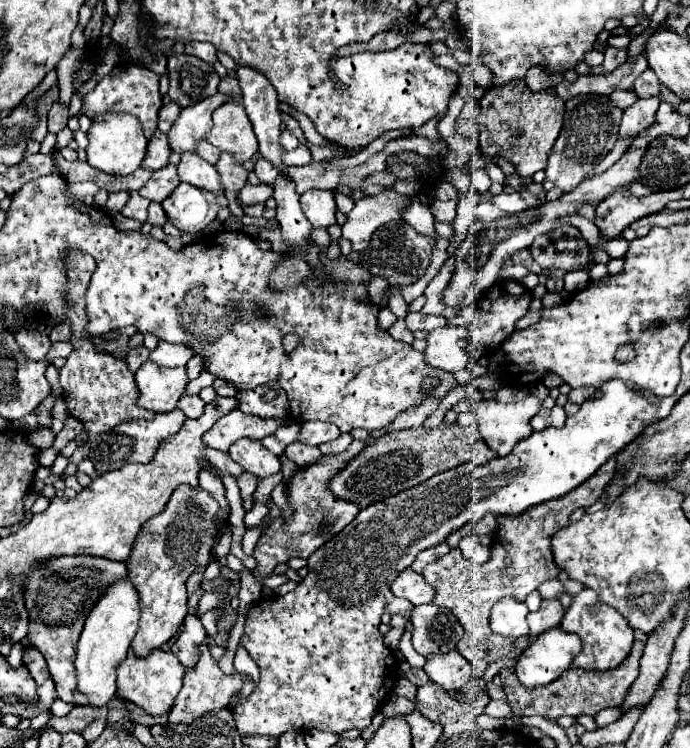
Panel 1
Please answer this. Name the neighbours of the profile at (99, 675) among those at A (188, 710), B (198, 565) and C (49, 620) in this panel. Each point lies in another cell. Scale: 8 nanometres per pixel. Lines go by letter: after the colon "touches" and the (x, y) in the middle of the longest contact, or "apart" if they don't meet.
A: apart
B: touches (139, 609)
C: touches (83, 627)

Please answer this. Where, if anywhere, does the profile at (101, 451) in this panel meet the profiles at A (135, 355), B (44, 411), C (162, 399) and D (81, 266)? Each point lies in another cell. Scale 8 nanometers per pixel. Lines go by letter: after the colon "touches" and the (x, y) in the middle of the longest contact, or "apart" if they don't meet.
A: apart
B: apart
C: touches (166, 412)
D: touches (113, 427)

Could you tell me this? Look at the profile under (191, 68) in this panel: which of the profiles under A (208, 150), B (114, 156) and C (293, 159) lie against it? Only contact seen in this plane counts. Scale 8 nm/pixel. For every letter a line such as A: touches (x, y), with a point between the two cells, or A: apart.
A: apart
B: apart
C: apart

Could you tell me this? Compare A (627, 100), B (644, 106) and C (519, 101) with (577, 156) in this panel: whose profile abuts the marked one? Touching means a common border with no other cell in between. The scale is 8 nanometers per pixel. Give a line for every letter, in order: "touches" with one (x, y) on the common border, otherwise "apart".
A: touches (614, 105)
B: touches (619, 123)
C: touches (558, 135)

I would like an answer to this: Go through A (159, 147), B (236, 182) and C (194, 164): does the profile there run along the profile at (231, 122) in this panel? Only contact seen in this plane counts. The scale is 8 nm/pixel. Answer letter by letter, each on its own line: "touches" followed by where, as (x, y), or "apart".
A: apart
B: touches (233, 156)
C: apart

